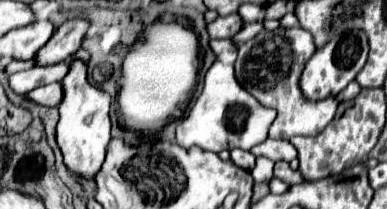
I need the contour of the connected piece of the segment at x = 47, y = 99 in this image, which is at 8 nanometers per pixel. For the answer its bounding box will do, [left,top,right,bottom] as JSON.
[27,83,63,107]

